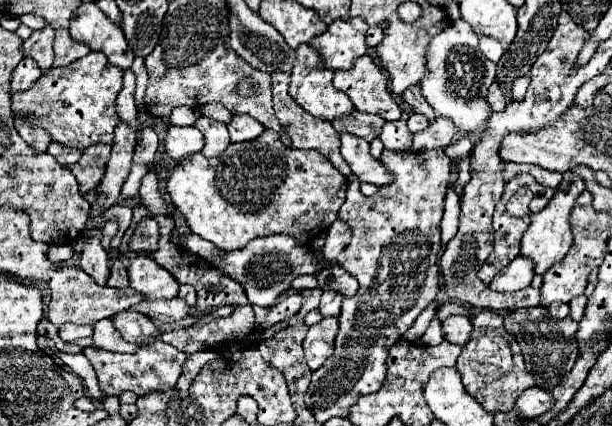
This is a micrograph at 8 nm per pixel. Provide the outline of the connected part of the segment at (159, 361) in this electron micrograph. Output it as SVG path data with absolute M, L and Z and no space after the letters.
M156 340L150 346L144 346L134 354L114 354L114 352L96 350L96 348L84 348L82 352L98 374L100 390L108 396L120 396L126 390L132 390L138 396L152 392L152 390L158 390L158 392L170 390L176 386L176 380L182 372L182 364L186 360L184 352L176 350L170 344L164 344L162 340Z

